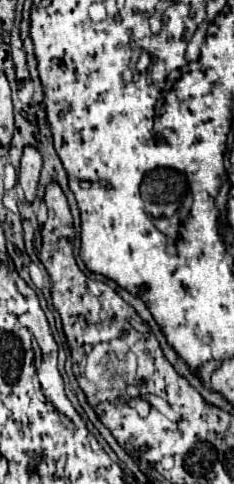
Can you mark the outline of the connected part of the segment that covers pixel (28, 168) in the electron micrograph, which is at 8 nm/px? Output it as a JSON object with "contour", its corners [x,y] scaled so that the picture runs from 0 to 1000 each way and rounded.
{"contour":[[[107,304],[90,324],[90,349],[81,349],[81,386],[98,390],[98,411],[115,419],[150,415],[158,407],[158,378],[175,357],[175,320],[150,312],[150,304]]]}

